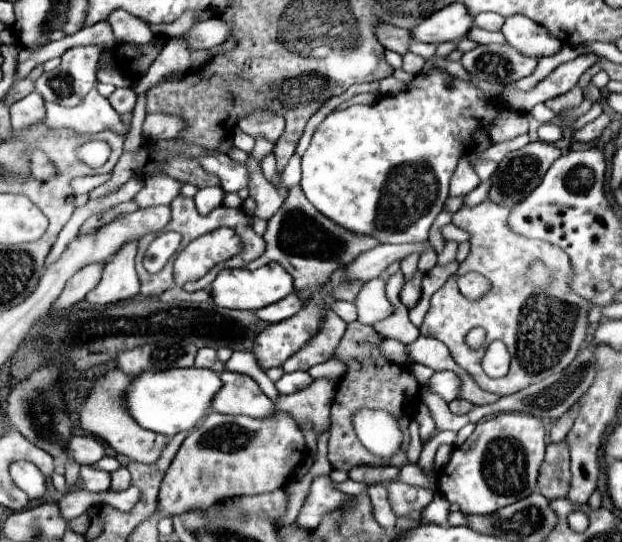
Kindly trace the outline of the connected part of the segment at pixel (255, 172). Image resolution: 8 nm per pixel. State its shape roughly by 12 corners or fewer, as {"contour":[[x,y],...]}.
{"contour":[[251,155],[247,167],[249,195],[257,199],[255,215],[271,219],[285,197],[263,179],[261,167]]}

